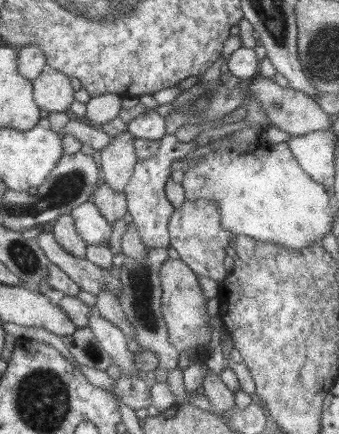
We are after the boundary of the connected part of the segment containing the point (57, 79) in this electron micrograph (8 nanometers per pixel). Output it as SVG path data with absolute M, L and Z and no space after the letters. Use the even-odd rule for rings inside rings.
M47 65L32 82L33 99L42 110L69 112L75 93L70 77Z

